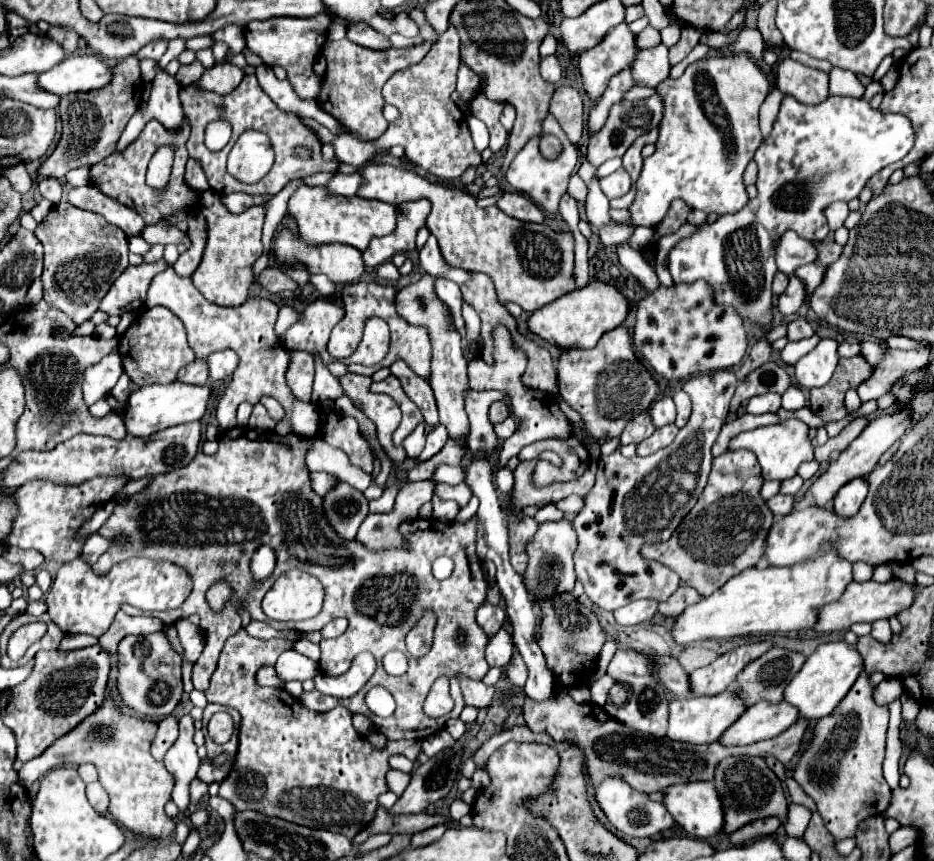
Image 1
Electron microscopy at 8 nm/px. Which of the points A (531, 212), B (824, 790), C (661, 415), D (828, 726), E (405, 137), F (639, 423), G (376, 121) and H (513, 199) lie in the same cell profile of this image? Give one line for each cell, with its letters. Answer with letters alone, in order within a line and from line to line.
A H
B D
C
E
F
G

